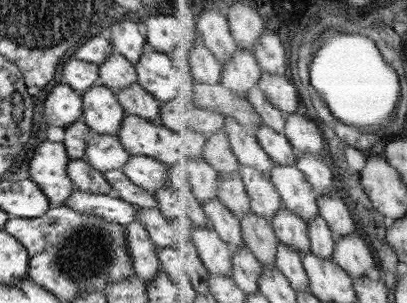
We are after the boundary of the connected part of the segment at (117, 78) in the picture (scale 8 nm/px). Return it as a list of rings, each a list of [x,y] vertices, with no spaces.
[[[115,52],[97,66],[97,74],[99,75],[94,84],[109,88],[113,92],[136,82],[134,65]]]

